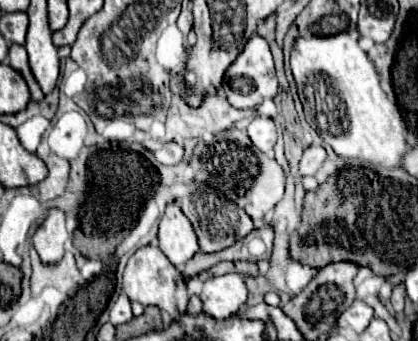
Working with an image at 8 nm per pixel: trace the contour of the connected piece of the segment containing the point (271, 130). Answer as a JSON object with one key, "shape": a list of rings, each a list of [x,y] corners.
{"shape":[[[255,117],[249,127],[247,127],[249,139],[253,141],[253,145],[263,151],[263,153],[271,153],[273,145],[277,141],[277,129],[275,123],[267,117]]]}

